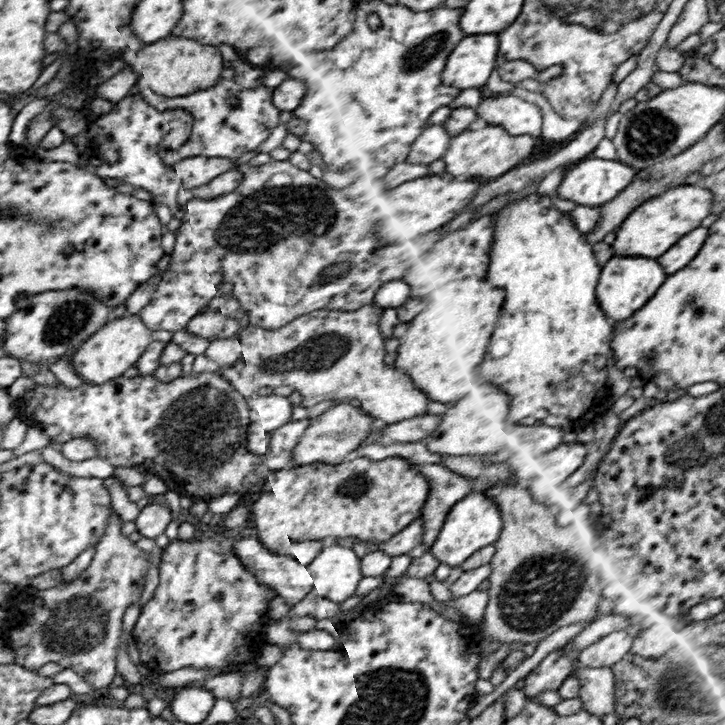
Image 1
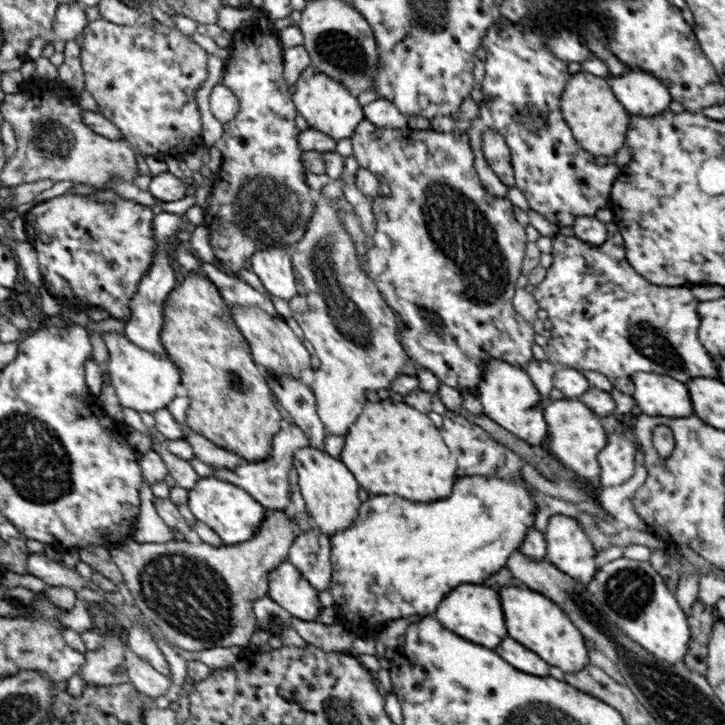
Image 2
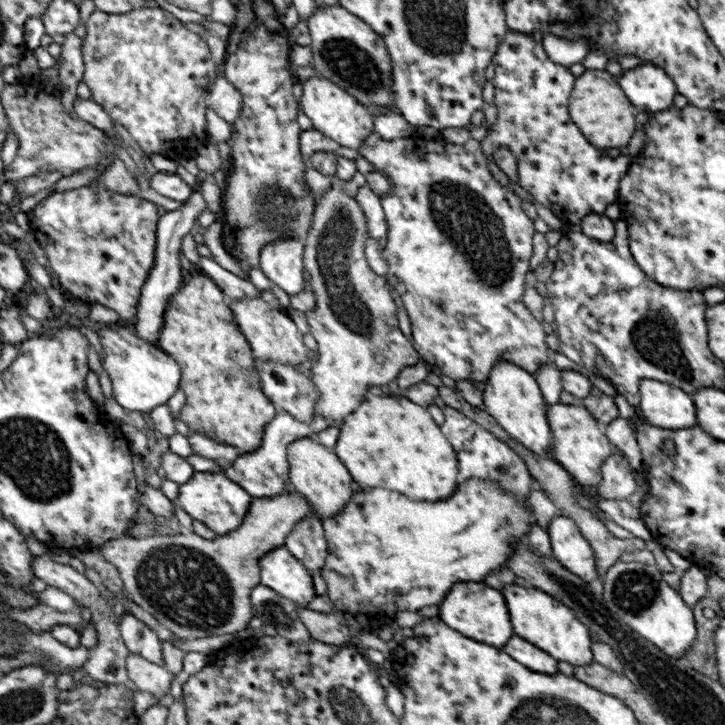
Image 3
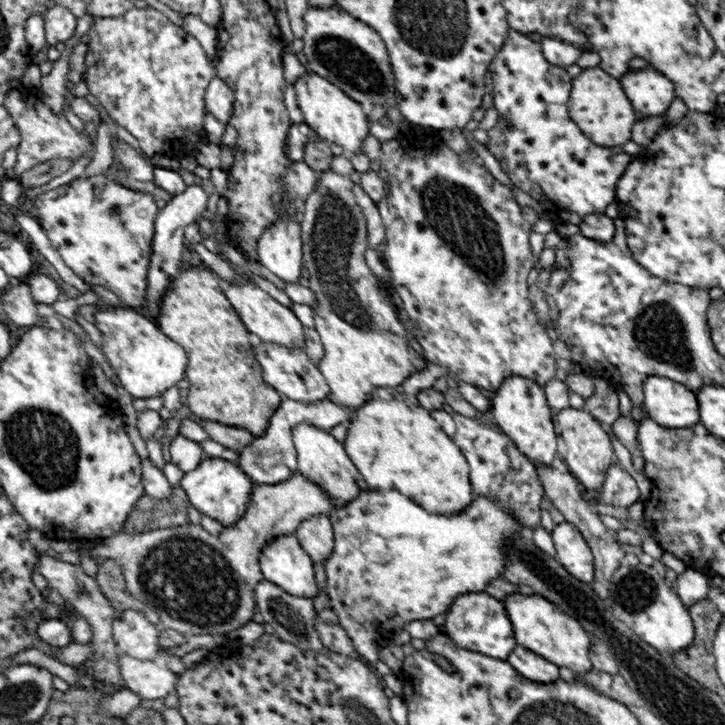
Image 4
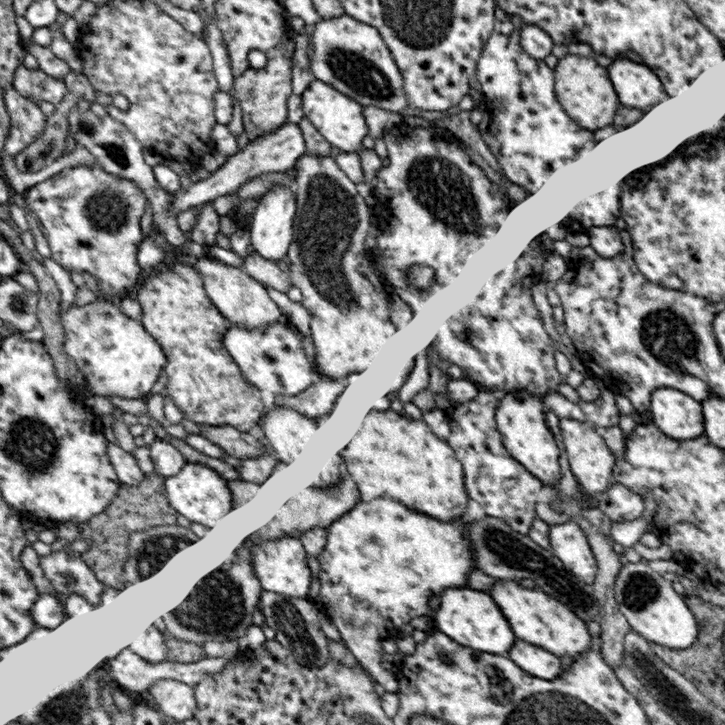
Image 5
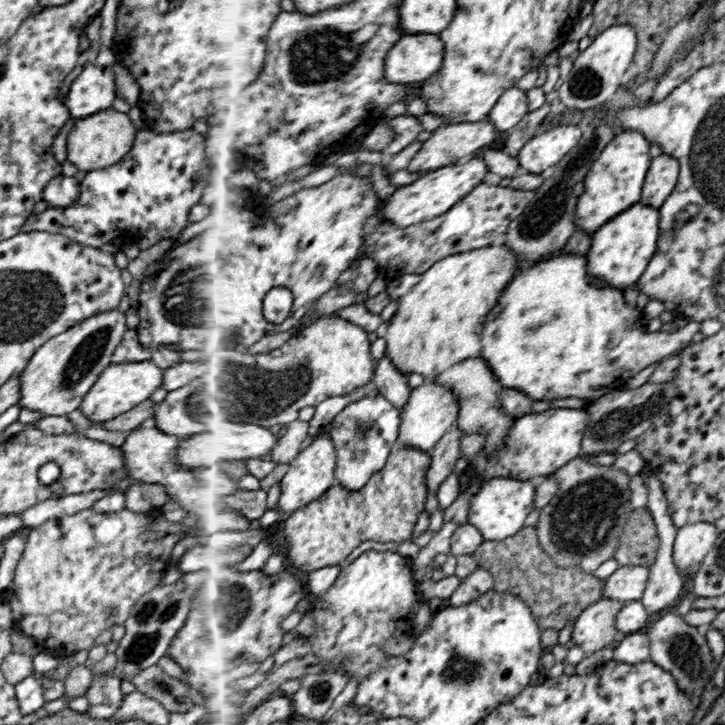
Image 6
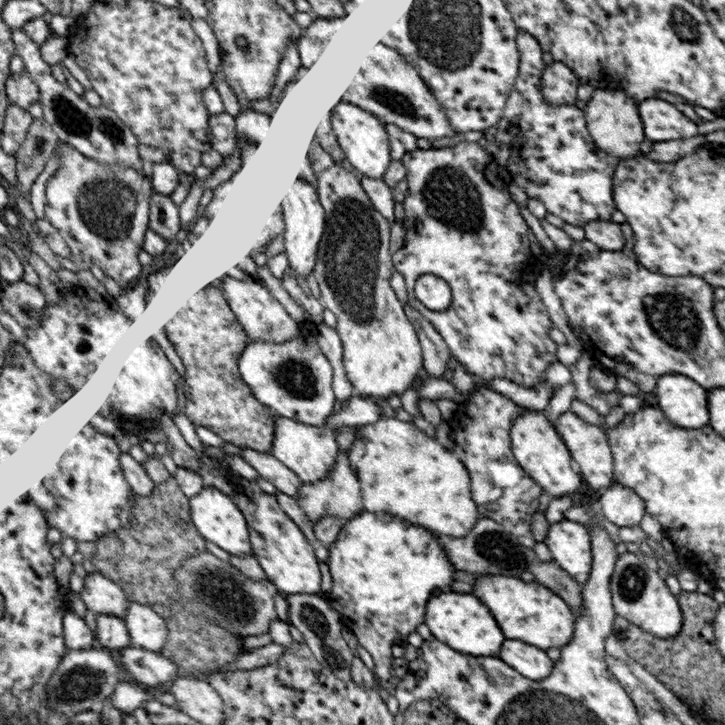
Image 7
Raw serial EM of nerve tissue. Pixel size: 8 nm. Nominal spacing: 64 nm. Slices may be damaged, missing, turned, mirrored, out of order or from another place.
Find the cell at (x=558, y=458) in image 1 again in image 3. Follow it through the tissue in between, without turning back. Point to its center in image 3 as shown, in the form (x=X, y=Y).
(x=280, y=571)

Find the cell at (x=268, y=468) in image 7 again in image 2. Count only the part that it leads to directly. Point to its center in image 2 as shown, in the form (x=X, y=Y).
(x=210, y=454)

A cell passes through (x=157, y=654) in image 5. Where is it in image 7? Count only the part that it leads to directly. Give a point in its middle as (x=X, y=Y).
(x=149, y=631)

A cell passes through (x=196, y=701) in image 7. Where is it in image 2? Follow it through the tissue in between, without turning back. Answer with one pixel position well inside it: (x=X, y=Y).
(x=144, y=677)

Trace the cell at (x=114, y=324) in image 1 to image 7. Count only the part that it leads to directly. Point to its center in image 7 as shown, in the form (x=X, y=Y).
(x=364, y=141)

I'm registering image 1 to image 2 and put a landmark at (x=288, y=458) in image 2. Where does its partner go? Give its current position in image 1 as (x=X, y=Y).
(x=430, y=460)

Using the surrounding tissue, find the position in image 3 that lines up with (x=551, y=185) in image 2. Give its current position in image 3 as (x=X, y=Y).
(x=560, y=183)

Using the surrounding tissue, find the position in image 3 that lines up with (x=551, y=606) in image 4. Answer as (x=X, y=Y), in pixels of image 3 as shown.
(x=546, y=596)

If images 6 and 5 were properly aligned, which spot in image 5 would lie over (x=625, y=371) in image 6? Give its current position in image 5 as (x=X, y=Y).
(x=343, y=623)

